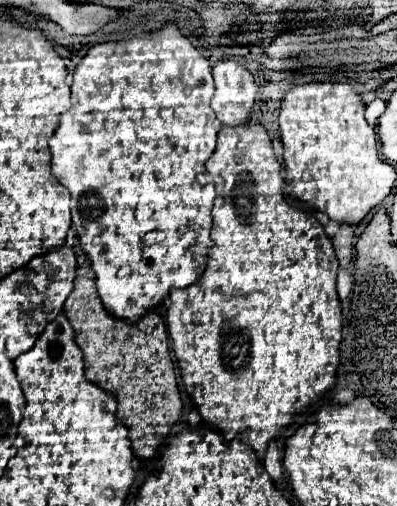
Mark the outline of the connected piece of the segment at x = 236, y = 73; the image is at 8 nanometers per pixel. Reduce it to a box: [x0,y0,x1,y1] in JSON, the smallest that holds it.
[212,60,258,126]

